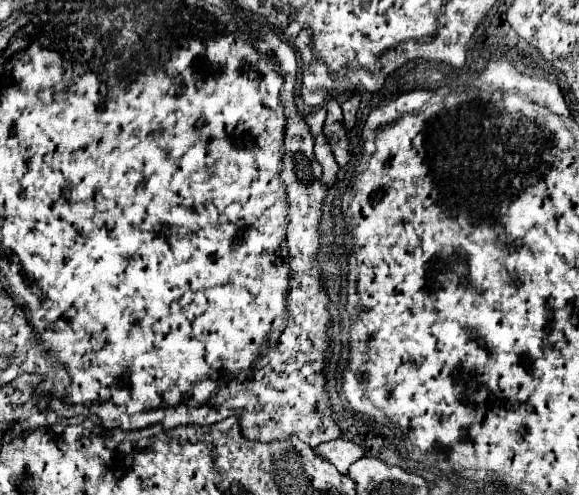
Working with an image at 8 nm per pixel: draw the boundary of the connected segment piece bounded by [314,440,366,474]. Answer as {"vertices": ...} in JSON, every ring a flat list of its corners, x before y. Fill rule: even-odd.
{"vertices":[[332,440,328,444,320,444,314,448,314,452,322,456,326,462,334,464,340,474,346,474,350,464,366,454,362,446,356,446,354,442,348,442,348,440]]}

